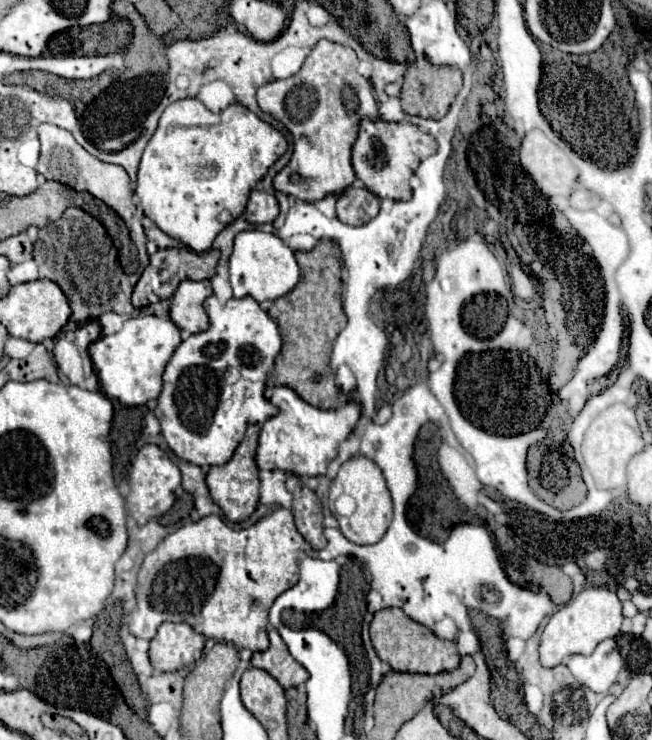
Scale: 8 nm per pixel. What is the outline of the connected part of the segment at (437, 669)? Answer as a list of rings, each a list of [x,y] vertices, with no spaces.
[[[388,607],[374,613],[374,619],[370,623],[370,637],[378,657],[400,673],[436,675],[442,671],[452,671],[460,663],[460,655],[454,641],[436,637],[428,627],[416,623],[398,607]]]

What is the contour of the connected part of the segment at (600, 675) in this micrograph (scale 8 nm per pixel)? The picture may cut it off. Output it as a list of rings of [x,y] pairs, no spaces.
[[[602,641],[592,655],[572,655],[566,663],[570,673],[590,691],[606,693],[618,679],[624,661],[618,653],[616,641]]]

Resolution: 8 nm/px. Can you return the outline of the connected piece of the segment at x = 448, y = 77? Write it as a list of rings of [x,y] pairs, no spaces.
[[[418,55],[414,61],[408,63],[404,73],[404,85],[400,93],[402,109],[410,115],[432,117],[440,119],[446,115],[448,107],[452,105],[456,93],[462,89],[462,73],[452,65],[434,65],[428,61],[426,55]]]

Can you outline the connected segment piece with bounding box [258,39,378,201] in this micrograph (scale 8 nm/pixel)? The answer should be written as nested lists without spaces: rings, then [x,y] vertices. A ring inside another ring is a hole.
[[[328,39],[318,41],[296,75],[292,75],[288,79],[270,81],[258,89],[258,105],[262,111],[266,111],[266,113],[274,115],[278,121],[282,121],[294,137],[292,159],[274,177],[276,191],[294,195],[296,199],[302,199],[302,201],[318,201],[328,193],[340,195],[356,179],[352,165],[350,165],[350,151],[358,137],[358,121],[362,117],[376,119],[378,103],[372,95],[372,85],[358,73],[358,57],[352,47],[346,47],[346,45],[328,41]]]

